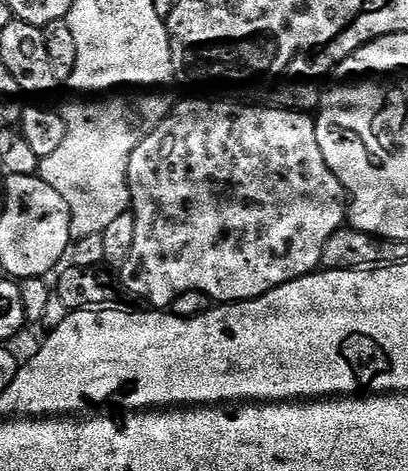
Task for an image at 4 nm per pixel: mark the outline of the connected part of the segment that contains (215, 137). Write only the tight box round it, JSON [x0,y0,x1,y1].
[120,97,348,309]

